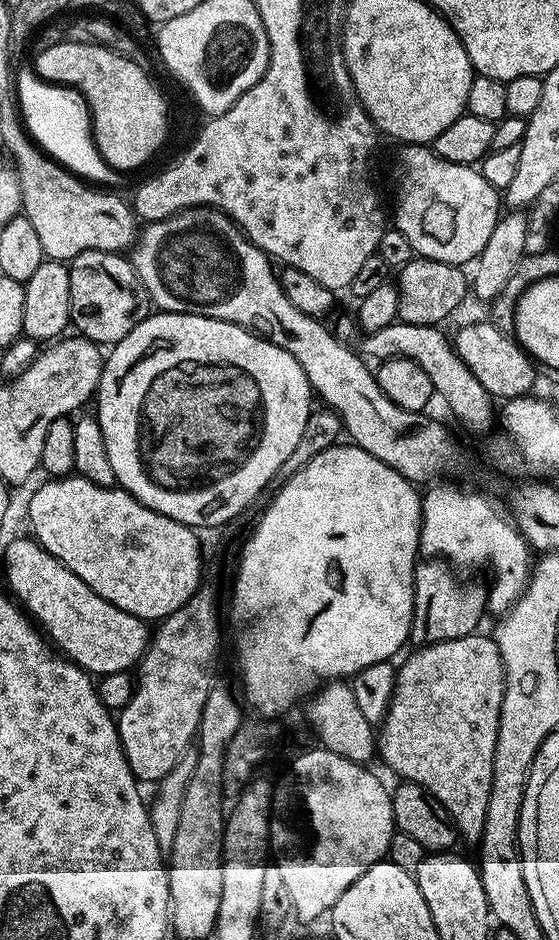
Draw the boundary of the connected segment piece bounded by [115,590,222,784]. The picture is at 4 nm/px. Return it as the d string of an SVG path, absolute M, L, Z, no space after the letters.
M201 590L195 592L182 606L178 606L178 610L174 610L174 614L170 614L166 619L159 621L155 625L148 641L148 648L145 650L144 655L140 657L140 663L134 672L135 684L130 702L126 702L126 706L119 709L118 715L115 717L116 728L119 730L119 738L123 744L123 752L126 754L128 765L130 765L132 772L139 781L145 782L144 780L146 780L150 784L160 781L162 777L165 777L177 765L184 753L189 751L191 740L193 743L195 736L199 733L199 722L202 718L203 706L206 705L207 695L211 693L214 685L212 675L216 672L216 655L220 652L220 620L222 624L222 608L216 605L215 594L207 592L207 590Z

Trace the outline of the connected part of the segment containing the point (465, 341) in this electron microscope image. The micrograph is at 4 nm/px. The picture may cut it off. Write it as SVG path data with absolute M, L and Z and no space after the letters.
M491 322L480 324L461 324L456 328L454 347L458 358L470 368L470 374L486 386L489 396L497 401L513 400L529 395L538 380L538 372L527 352L509 333L500 332Z

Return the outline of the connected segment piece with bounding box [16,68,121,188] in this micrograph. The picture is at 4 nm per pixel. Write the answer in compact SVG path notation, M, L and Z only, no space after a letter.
M30 68L21 73L19 71L16 76L18 108L30 137L51 159L63 165L73 175L100 186L117 187L121 180L115 176L114 171L105 164L100 164L100 160L96 160L92 143L88 141L85 110L81 103L83 95L72 96L69 92L44 88L43 84L36 84L37 76Z

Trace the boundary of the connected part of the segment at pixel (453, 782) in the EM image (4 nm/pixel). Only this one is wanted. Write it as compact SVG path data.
M473 634L466 638L457 640L447 640L437 644L426 644L415 649L413 656L408 656L396 669L396 685L392 701L388 707L388 712L384 716L384 723L378 728L378 756L384 759L384 764L392 772L400 775L401 781L409 784L421 784L421 786L452 816L452 821L456 823L456 830L461 841L464 840L472 846L479 845L484 827L486 826L486 814L488 813L488 799L492 793L492 775L494 774L494 758L496 757L496 743L498 742L498 730L500 729L500 715L502 714L502 698L504 697L504 660L500 657L500 645L495 639L488 636Z

